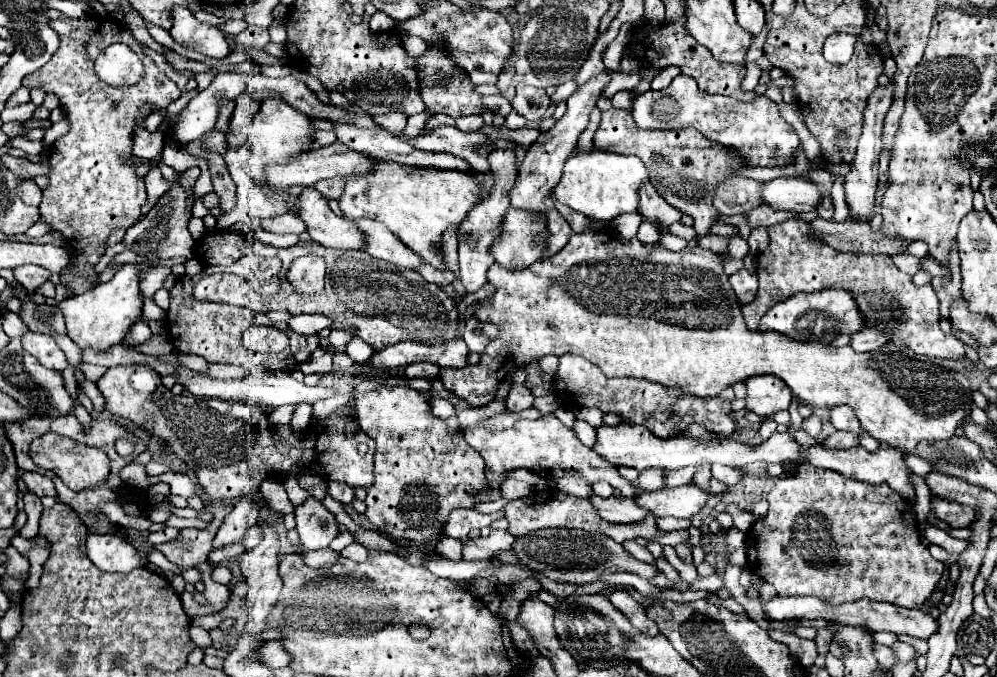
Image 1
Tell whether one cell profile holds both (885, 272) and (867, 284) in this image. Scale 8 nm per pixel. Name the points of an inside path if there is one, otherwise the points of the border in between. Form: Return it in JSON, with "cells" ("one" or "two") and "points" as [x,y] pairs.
{"cells":"one","points":[[877,279]]}

